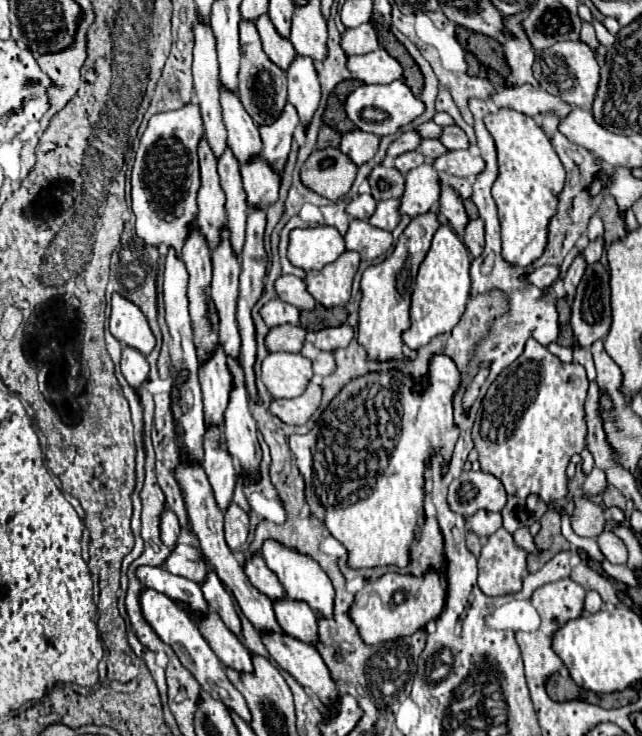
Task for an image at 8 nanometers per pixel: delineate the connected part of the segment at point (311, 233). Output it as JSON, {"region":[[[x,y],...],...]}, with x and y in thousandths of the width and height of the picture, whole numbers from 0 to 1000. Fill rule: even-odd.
{"region":[[[519,307],[463,310],[450,326],[450,353],[472,367],[500,367],[537,342],[537,326]]]}

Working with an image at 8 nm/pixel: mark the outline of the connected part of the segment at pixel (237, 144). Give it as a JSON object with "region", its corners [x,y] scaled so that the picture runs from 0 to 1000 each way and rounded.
{"region":[[[344,122],[344,144],[347,144],[347,163],[354,171],[354,198],[369,215],[372,223],[388,220],[394,212],[407,209],[407,185],[400,171],[394,168],[391,158],[375,147],[375,139],[363,125]]]}

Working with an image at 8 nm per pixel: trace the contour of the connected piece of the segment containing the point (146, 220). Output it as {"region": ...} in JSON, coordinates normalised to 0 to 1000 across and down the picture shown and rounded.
{"region":[[[291,141],[282,149],[241,155],[217,190],[207,223],[204,269],[207,291],[213,296],[210,315],[232,334],[248,337],[254,332],[269,337],[276,351],[282,348],[282,337],[307,296],[307,261],[313,253],[307,198],[313,188],[316,163],[304,141]]]}

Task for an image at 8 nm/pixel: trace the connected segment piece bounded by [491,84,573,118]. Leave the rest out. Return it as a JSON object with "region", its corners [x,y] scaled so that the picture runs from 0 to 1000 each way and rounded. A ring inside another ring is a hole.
{"region":[[[827,114],[802,117],[802,120],[783,120],[774,128],[768,128],[765,139],[774,147],[796,147],[796,149],[815,152],[821,158],[861,152],[868,160],[880,160],[893,149],[889,141],[877,139],[868,130],[858,130],[846,120],[830,120]]]}

